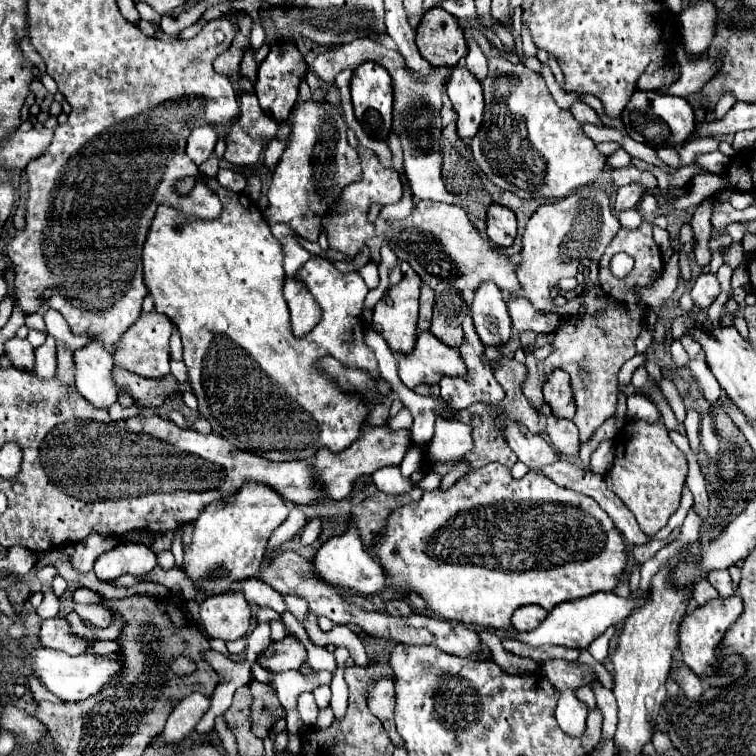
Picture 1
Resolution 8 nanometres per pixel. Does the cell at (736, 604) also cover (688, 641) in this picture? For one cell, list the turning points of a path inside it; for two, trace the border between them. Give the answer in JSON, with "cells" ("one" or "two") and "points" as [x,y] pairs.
{"cells":"one","points":[[714,621]]}

